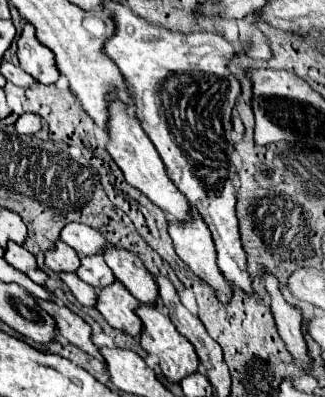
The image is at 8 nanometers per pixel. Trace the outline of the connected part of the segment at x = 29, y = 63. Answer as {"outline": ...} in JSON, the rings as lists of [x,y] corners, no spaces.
{"outline":[[[25,23],[23,33],[19,37],[19,63],[21,67],[39,83],[51,85],[59,77],[59,69],[55,65],[55,55],[49,47],[37,41],[35,37],[35,27],[31,23]]]}

